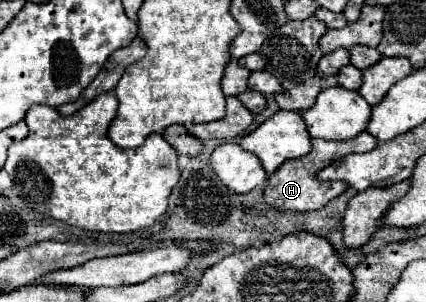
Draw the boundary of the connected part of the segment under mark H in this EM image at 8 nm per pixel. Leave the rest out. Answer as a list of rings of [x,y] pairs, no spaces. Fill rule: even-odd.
[[[363,131],[361,135],[347,139],[347,141],[325,141],[325,139],[311,139],[311,153],[307,157],[299,157],[299,159],[287,159],[275,173],[269,175],[265,191],[263,191],[263,199],[265,203],[277,207],[279,211],[311,211],[311,209],[321,209],[327,201],[331,201],[333,197],[337,197],[339,193],[345,191],[345,183],[341,181],[317,181],[317,171],[323,169],[325,165],[333,163],[335,159],[341,159],[345,155],[351,153],[365,153],[371,151],[377,141]]]

